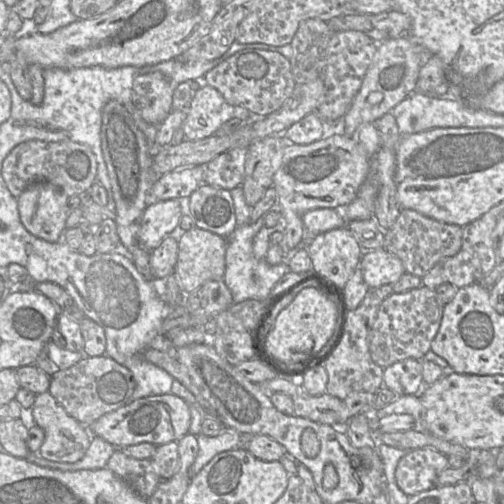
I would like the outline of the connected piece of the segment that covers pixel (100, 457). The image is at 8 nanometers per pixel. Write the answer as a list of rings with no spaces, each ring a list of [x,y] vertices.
[[[91,436],[91,442],[85,455],[77,462],[54,462],[42,458],[37,453],[30,453],[26,460],[41,467],[61,471],[97,470],[106,467],[116,448],[98,436]]]

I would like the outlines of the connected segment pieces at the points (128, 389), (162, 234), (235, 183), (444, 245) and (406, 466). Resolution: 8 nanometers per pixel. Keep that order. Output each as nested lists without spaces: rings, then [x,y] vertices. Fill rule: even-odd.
[[[108,356],[84,357],[72,367],[54,374],[48,392],[65,409],[67,414],[85,427],[101,416],[129,403],[135,389],[129,369]]]
[[[178,199],[148,205],[142,215],[138,233],[140,246],[152,251],[166,236],[178,234],[182,215]]]
[[[237,147],[215,157],[205,167],[204,183],[226,190],[242,186],[248,147]]]
[[[401,208],[393,226],[384,233],[384,248],[402,261],[405,273],[422,278],[438,262],[459,252],[462,233],[463,227],[434,220],[412,209]]]
[[[418,448],[406,453],[398,462],[395,480],[408,496],[433,488],[448,458],[433,448]]]

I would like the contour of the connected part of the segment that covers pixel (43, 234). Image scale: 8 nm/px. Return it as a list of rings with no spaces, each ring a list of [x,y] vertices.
[[[36,182],[17,198],[20,220],[32,235],[47,242],[58,242],[67,229],[68,199],[59,187]]]

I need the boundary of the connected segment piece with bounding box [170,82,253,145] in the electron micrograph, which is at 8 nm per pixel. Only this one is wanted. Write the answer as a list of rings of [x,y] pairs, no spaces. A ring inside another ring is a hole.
[[[202,84],[193,94],[182,128],[175,131],[170,145],[179,145],[185,138],[193,141],[208,138],[231,119],[250,120],[253,116],[246,108],[229,104],[215,88]]]

